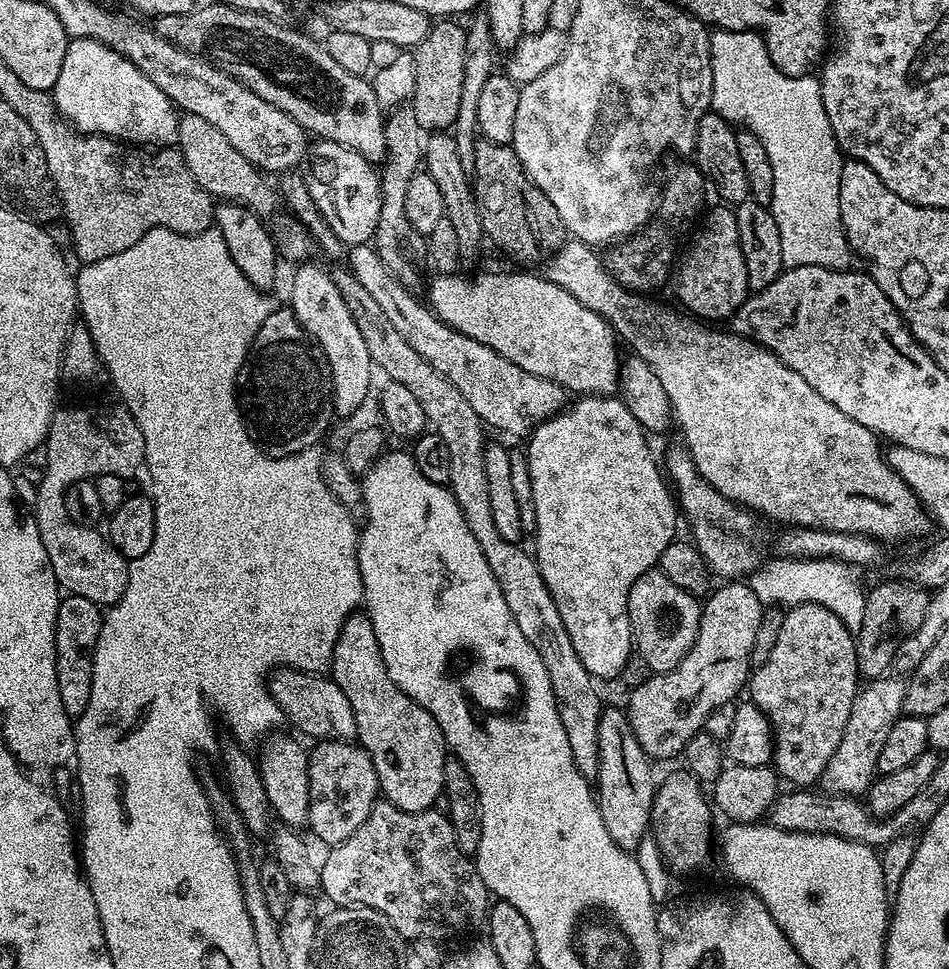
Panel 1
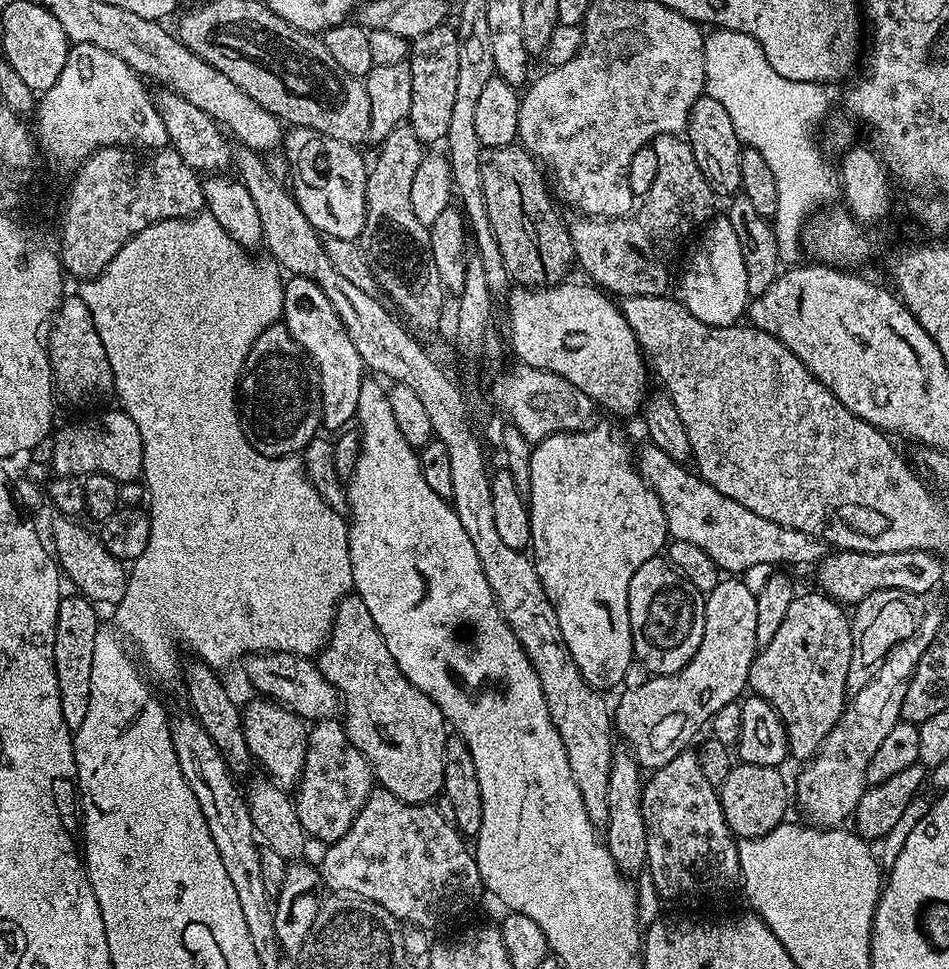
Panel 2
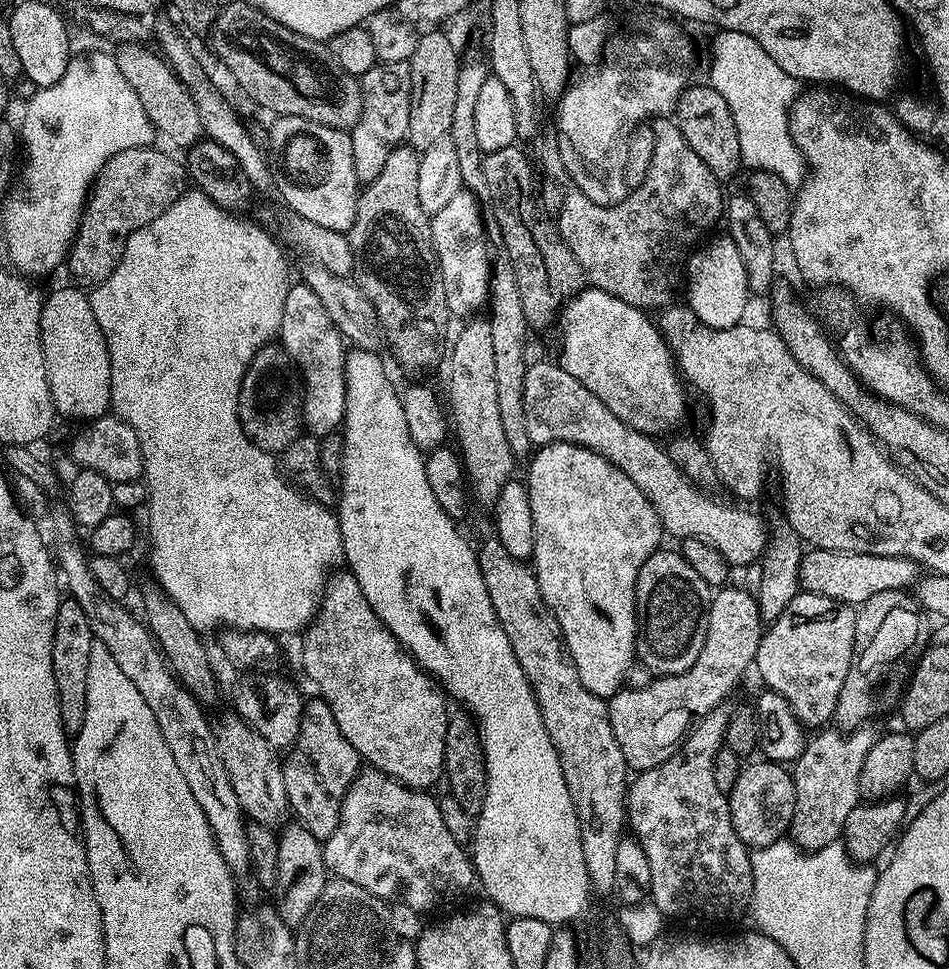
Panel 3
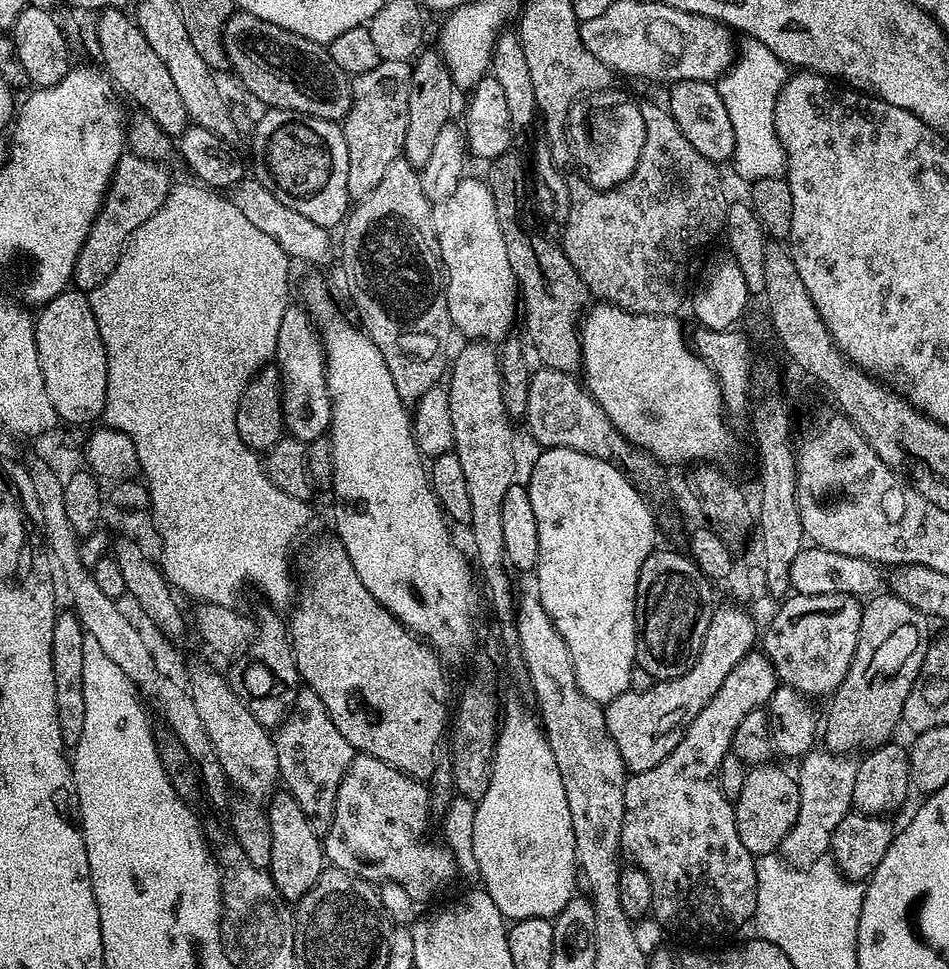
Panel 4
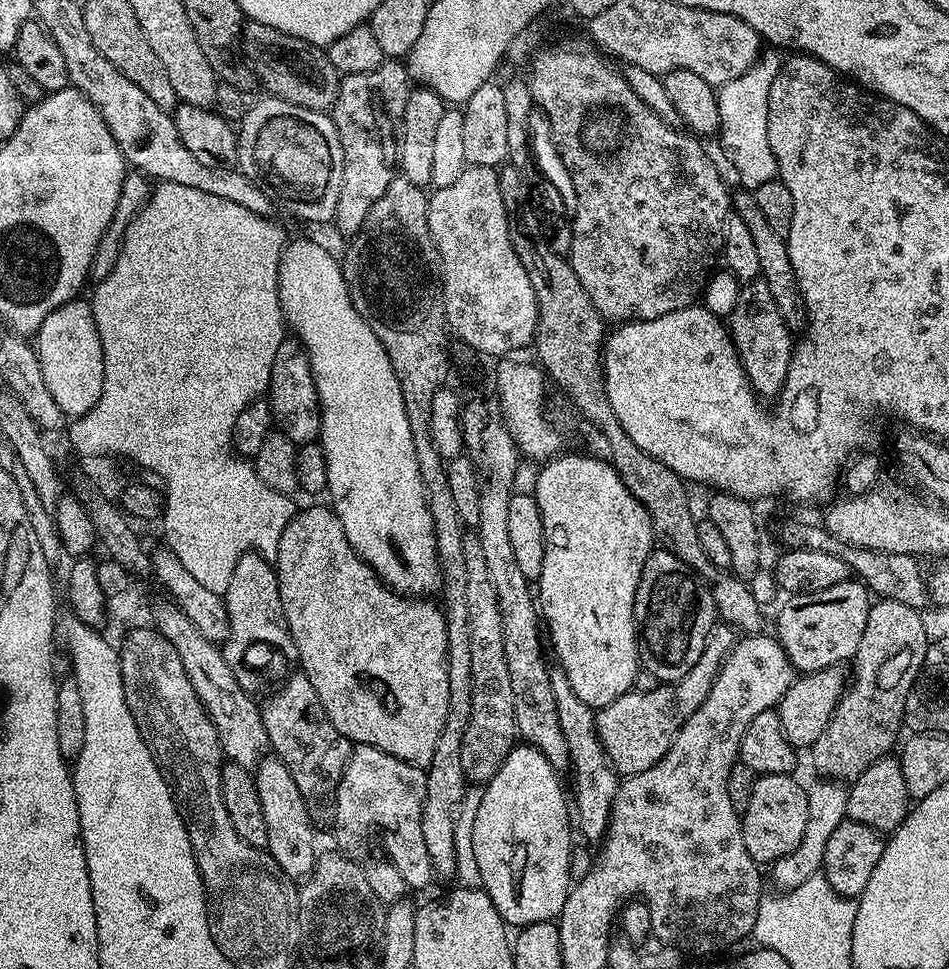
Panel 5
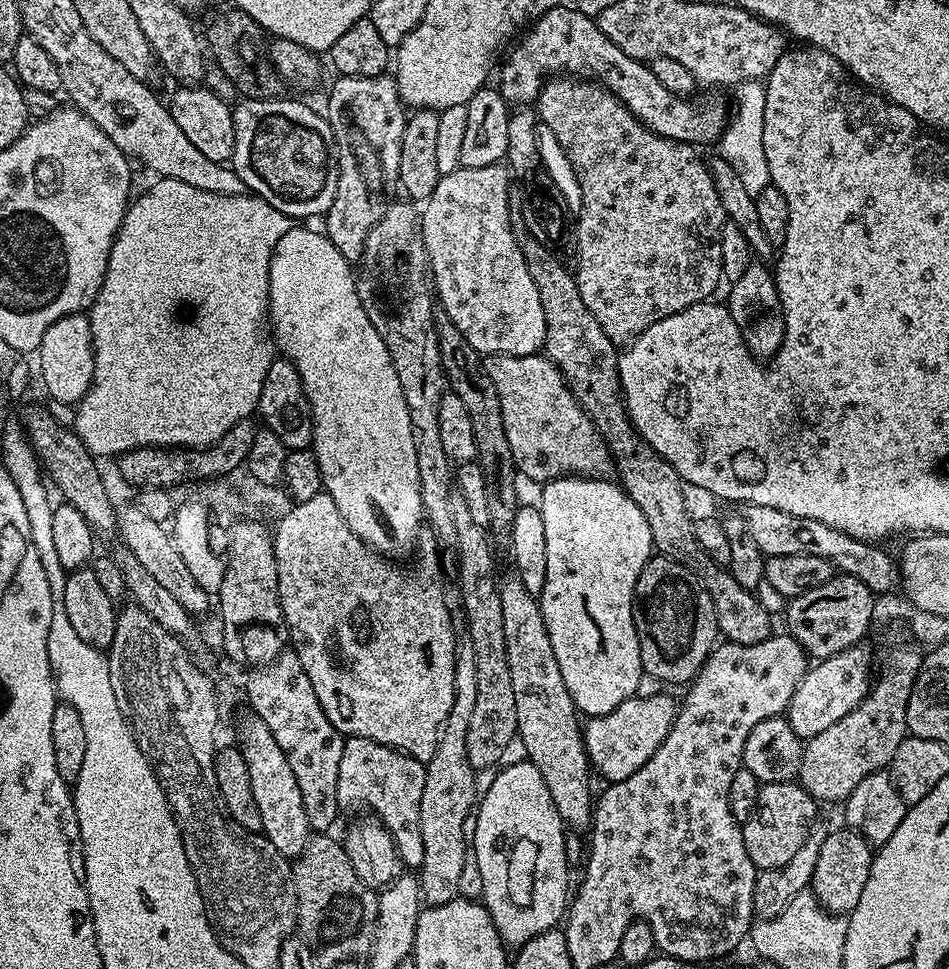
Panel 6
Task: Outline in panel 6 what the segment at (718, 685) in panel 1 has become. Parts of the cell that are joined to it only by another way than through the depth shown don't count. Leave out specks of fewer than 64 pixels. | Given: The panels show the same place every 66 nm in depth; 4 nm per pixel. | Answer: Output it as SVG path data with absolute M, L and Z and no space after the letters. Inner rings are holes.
M668 694L652 698L631 696L622 706L614 706L610 714L590 716L583 721L584 749L588 755L589 765L605 776L608 784L617 784L630 774L642 770L650 758L654 758L654 750L662 746L666 734L670 734L670 726L674 726L674 718L678 711L677 701L672 701Z

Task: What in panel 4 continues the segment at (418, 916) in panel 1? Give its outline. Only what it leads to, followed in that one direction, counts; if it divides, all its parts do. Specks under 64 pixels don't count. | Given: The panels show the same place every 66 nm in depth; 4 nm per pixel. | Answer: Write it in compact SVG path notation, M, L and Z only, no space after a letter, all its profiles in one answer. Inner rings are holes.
M363 754L353 755L350 766L342 778L342 786L338 786L338 798L336 799L336 809L334 810L332 824L328 827L328 831L323 833L322 836L324 859L331 867L346 870L350 874L354 874L363 880L369 882L387 882L402 886L402 890L406 890L406 894L410 894L410 898L414 902L428 900L431 896L438 895L452 879L457 879L458 876L456 860L452 857L452 851L449 850L447 846L441 846L439 843L436 845L435 842L432 841L431 834L428 833L428 812L430 813L430 788L425 781L417 780L415 776L408 776L402 770L398 770L394 766L382 762L382 758L374 758L373 756L366 756Z

